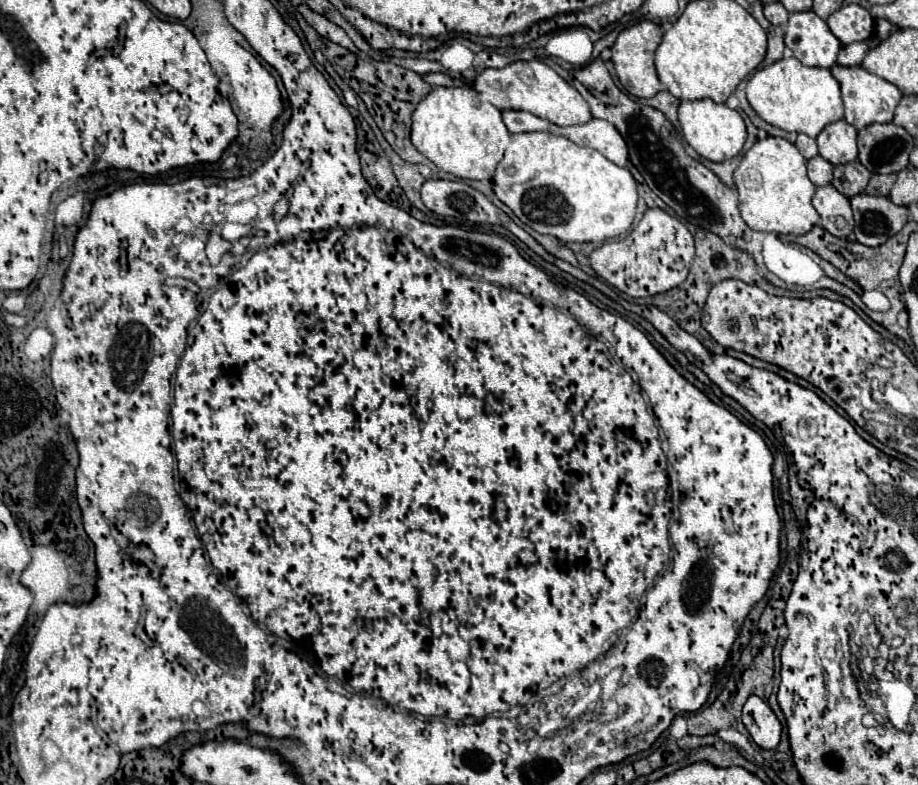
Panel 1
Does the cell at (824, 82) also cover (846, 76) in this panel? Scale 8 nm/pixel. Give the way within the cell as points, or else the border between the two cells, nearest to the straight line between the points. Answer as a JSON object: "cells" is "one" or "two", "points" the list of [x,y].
{"cells":"two","points":[[830,69],[832,75],[834,76],[834,79],[836,79],[836,81],[838,81],[838,83],[840,84],[841,98],[845,109],[844,118]]}

